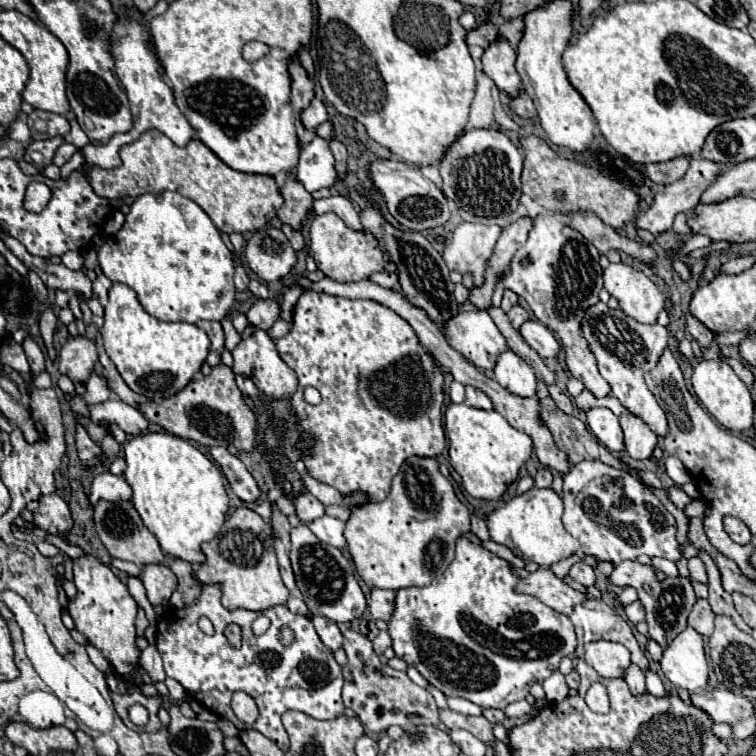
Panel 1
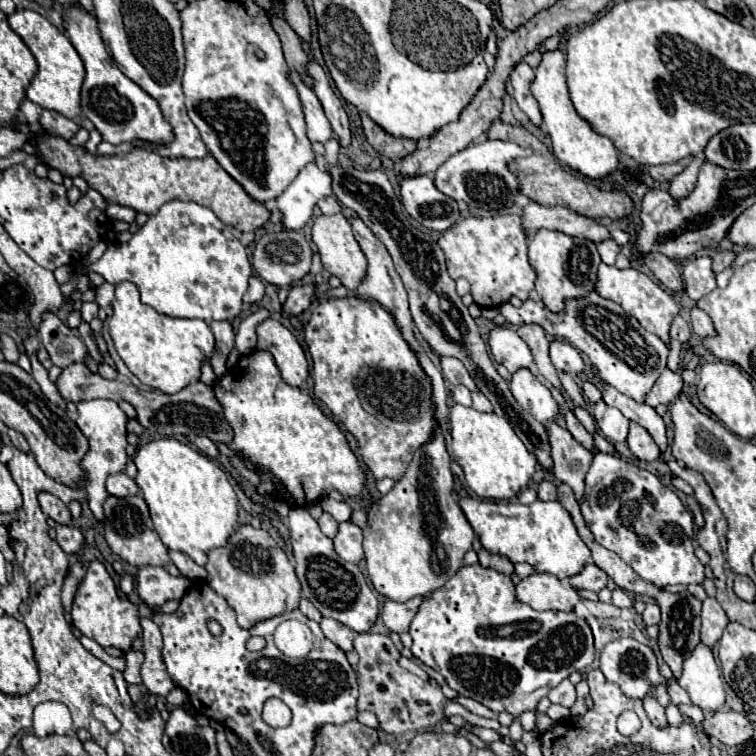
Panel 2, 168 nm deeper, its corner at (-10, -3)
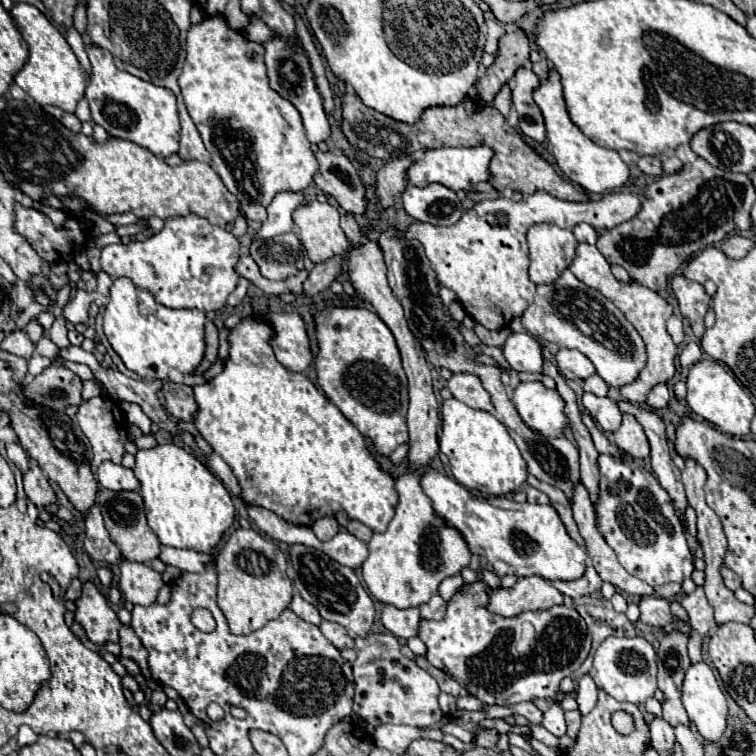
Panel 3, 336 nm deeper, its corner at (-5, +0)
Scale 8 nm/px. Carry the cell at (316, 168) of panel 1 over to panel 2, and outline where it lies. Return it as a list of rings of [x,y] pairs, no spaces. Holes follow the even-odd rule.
[[[308,164],[296,180],[276,198],[278,210],[282,212],[284,230],[300,230],[310,218],[316,202],[332,194],[330,174],[320,170],[316,164]]]

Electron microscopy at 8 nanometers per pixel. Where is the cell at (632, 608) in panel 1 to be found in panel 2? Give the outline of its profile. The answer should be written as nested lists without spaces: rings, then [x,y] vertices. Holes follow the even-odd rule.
[[[648,602],[648,604],[646,604],[646,610],[644,610],[644,614],[642,614],[642,620],[646,622],[646,626],[660,622],[660,608],[658,608],[656,602]]]

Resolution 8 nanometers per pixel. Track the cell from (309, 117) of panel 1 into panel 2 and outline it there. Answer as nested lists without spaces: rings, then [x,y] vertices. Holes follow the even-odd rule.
[[[294,70],[288,72],[288,78],[290,82],[296,86],[298,90],[298,96],[302,100],[302,108],[304,108],[304,116],[306,116],[306,126],[308,126],[308,138],[310,142],[326,142],[330,140],[334,134],[332,134],[332,126],[320,106],[320,100],[316,98],[314,90],[308,88],[302,80],[302,76]]]

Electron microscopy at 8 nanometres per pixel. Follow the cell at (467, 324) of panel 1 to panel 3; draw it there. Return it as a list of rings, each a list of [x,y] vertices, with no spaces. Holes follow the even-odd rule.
[[[511,333],[503,345],[503,355],[513,371],[539,373],[543,365],[543,353],[539,343],[527,333]]]

